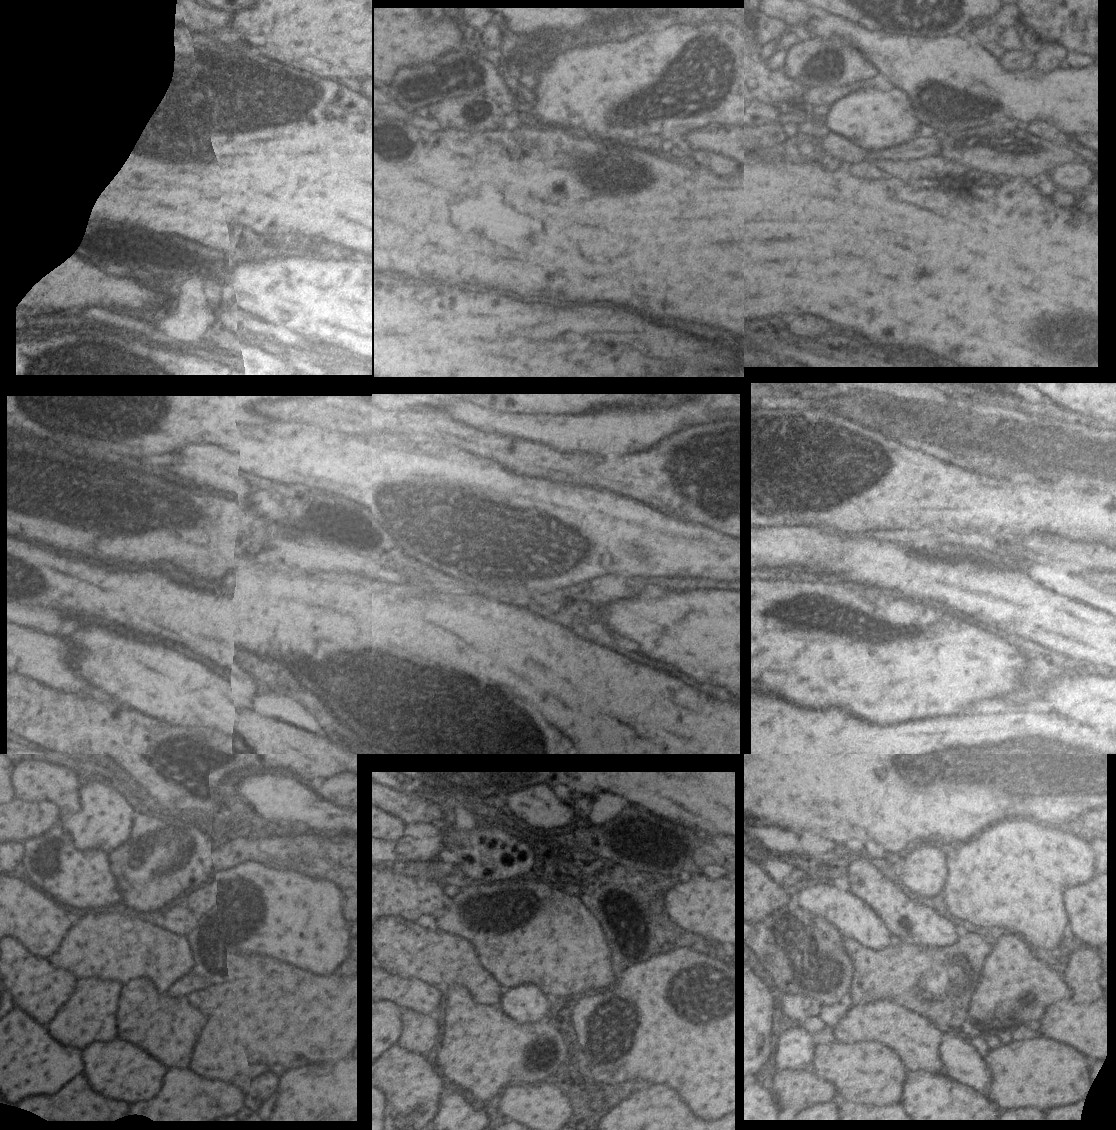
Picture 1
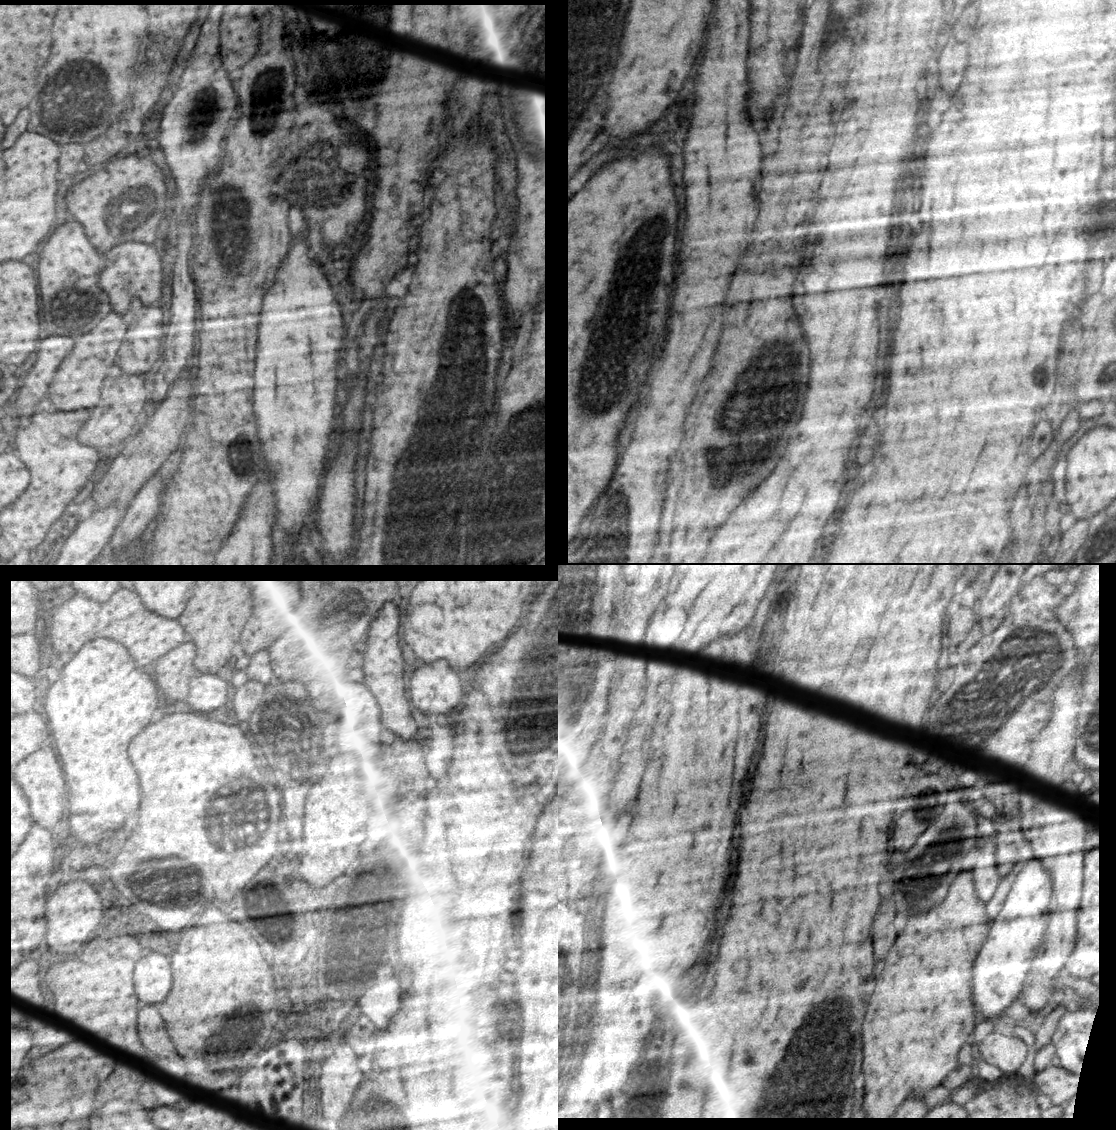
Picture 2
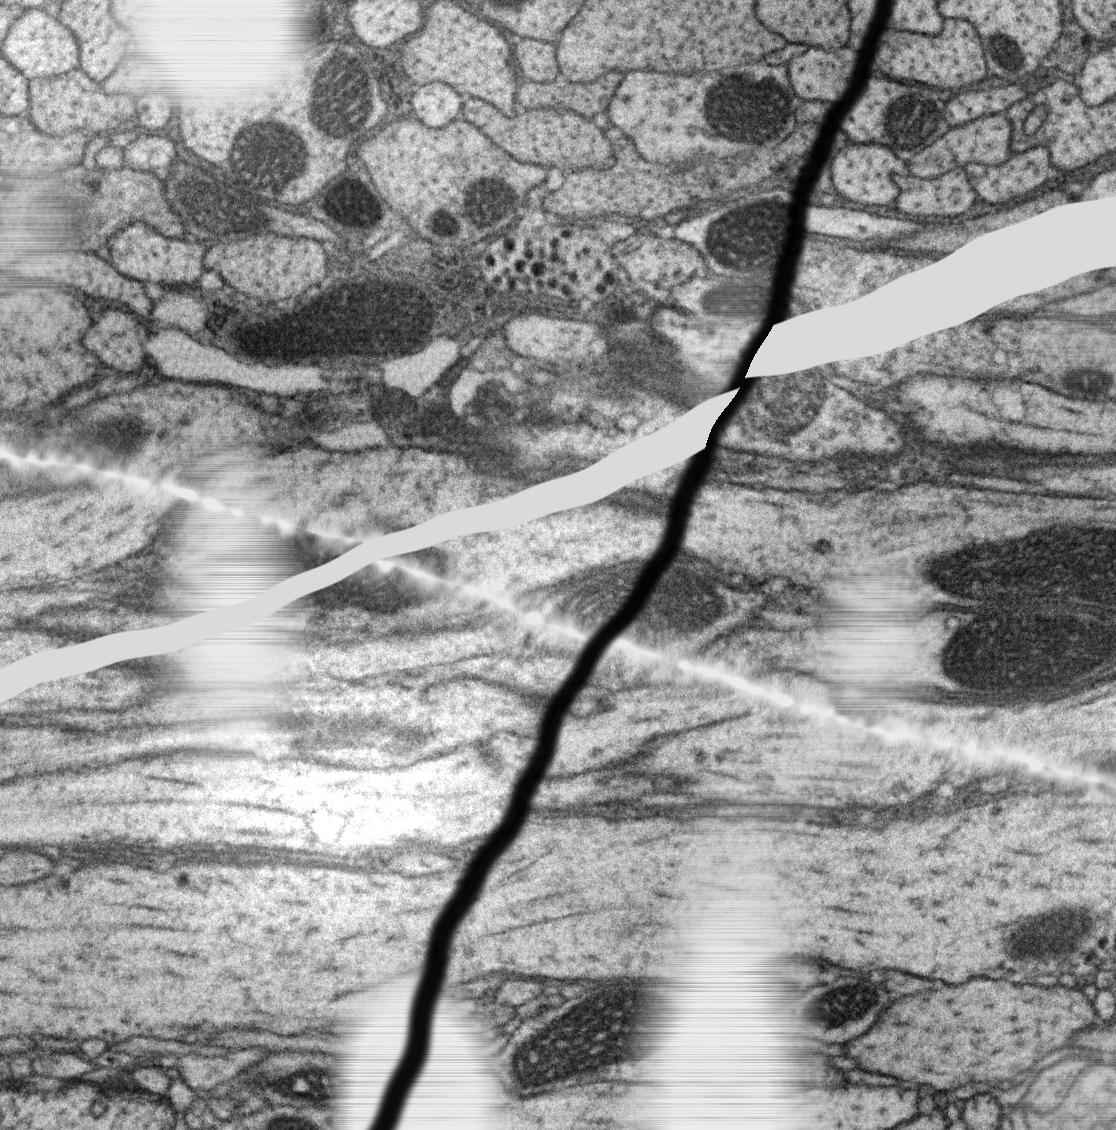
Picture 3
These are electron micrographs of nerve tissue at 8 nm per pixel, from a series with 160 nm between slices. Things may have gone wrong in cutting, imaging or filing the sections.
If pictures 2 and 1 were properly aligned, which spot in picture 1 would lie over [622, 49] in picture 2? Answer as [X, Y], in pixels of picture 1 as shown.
[1065, 733]

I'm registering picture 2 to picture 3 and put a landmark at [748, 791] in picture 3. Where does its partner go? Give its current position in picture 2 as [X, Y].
[725, 760]

